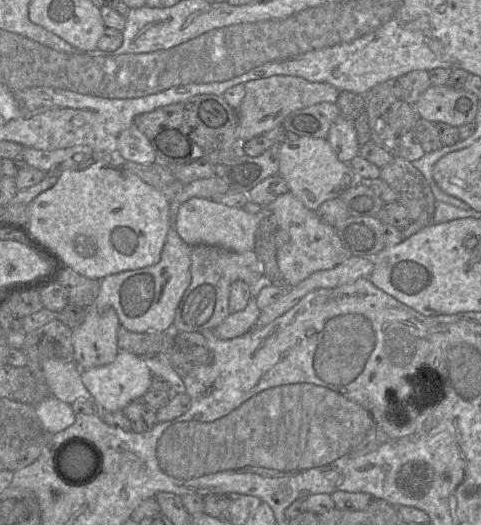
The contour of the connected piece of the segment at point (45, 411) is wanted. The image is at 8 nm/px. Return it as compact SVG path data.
M52 395L35 405L35 411L43 427L51 434L65 430L75 422L76 414L71 404Z

